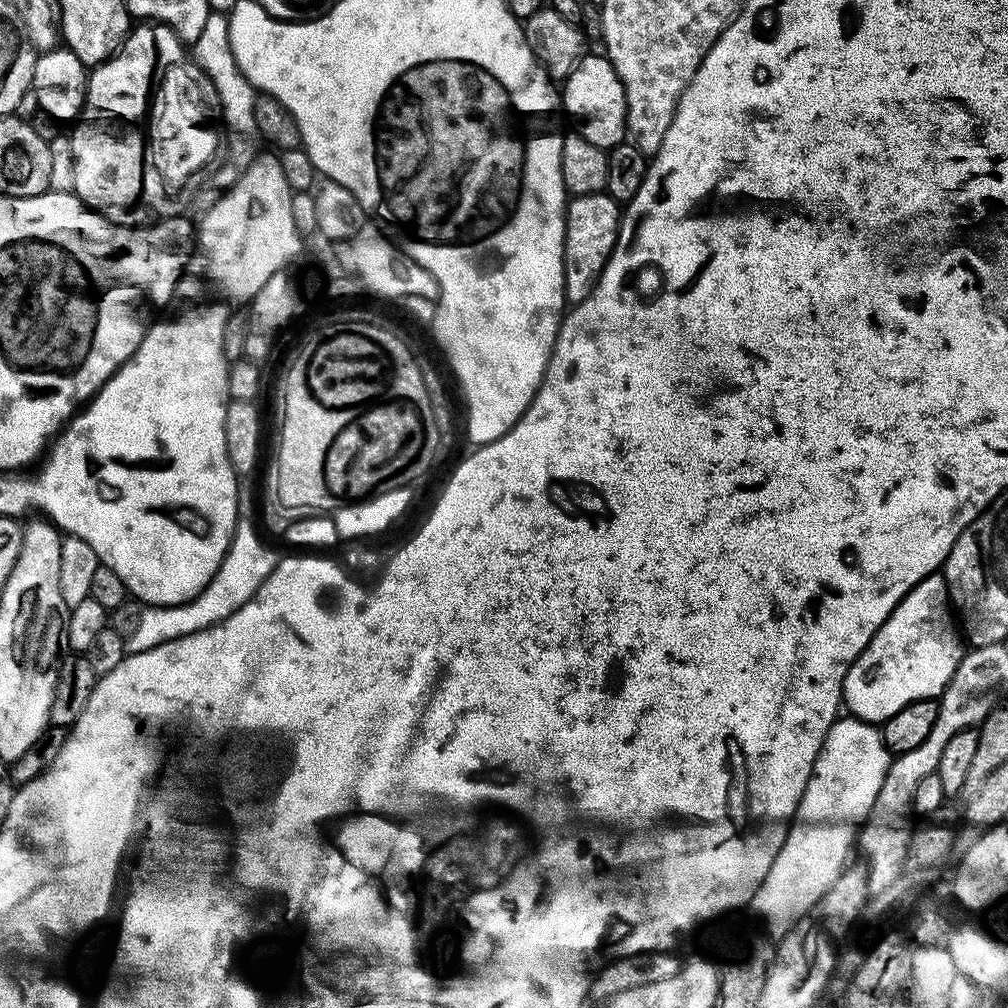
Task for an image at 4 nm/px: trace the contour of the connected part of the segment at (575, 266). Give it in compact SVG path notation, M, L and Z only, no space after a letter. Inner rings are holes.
M607 191L585 196L573 196L564 209L564 299L575 306L586 302L594 294L594 286L606 270L606 262L618 242L621 205L608 196Z

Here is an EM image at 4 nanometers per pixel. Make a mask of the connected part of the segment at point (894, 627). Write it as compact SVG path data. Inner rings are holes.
M933 574L918 582L911 590L900 599L900 604L886 618L886 622L869 642L863 654L852 663L844 679L844 699L853 717L857 720L869 722L885 722L898 714L908 704L918 700L930 700L939 697L948 687L954 670L960 664L962 636L952 625L954 612L948 599L948 587L943 575Z

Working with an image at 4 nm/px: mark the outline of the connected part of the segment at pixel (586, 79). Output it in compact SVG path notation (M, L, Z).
M585 55L576 64L576 69L562 84L562 108L568 111L568 116L573 120L575 131L580 133L586 142L594 142L594 146L611 150L619 144L625 143L628 111L624 87L608 60L607 55Z

